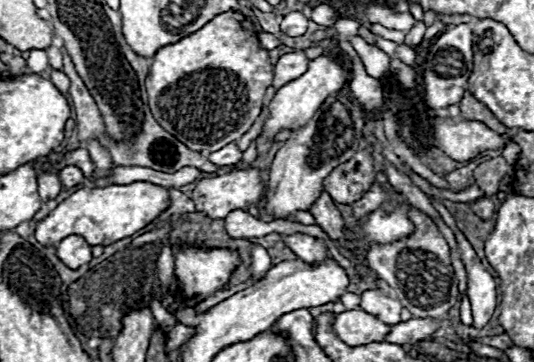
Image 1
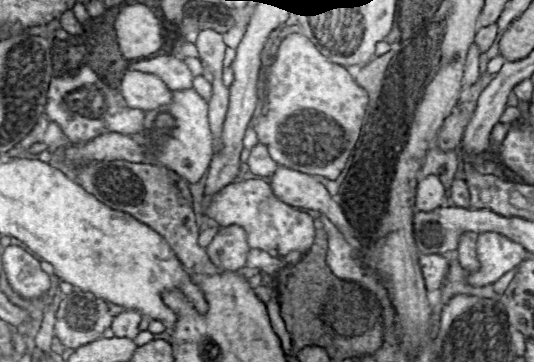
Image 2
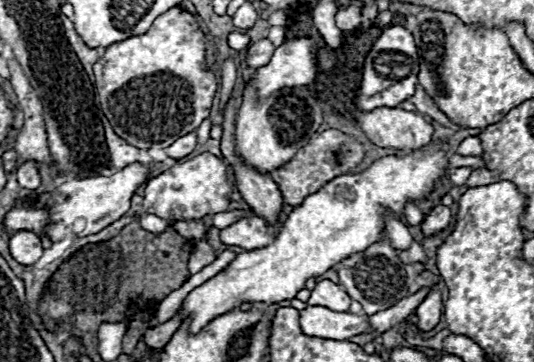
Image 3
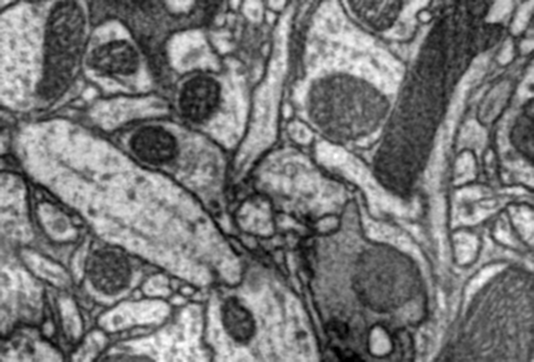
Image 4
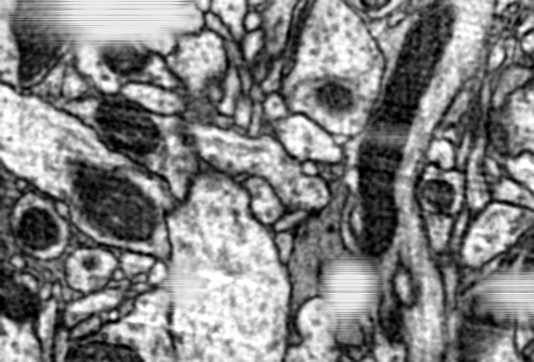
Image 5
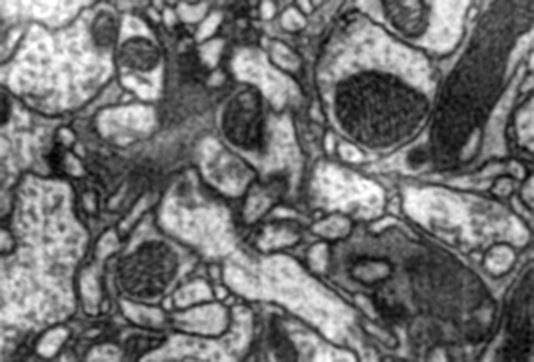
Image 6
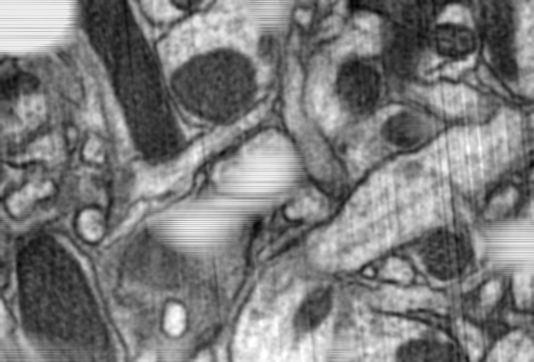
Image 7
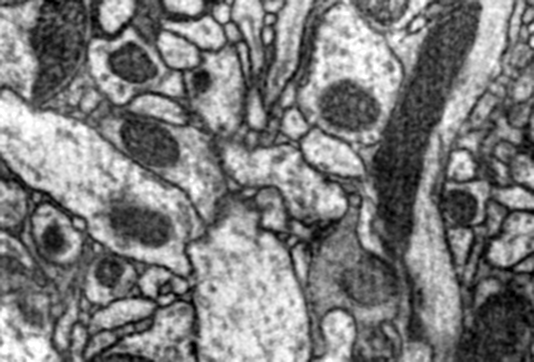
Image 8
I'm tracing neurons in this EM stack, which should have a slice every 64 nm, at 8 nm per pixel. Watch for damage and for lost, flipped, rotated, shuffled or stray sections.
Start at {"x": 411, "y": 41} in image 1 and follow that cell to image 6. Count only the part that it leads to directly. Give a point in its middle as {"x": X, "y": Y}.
{"x": 170, "y": 23}

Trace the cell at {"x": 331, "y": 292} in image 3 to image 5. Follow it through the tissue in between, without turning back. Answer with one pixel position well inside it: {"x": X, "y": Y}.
{"x": 130, "y": 262}

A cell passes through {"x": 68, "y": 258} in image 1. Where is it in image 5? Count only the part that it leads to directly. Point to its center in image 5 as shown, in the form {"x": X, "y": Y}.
{"x": 437, "y": 228}

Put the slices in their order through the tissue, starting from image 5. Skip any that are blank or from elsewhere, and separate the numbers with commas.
5, 8, 2, 4, 7, 3, 6, 1

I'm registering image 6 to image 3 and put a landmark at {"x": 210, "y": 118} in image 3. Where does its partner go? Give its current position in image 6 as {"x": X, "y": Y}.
{"x": 322, "y": 118}

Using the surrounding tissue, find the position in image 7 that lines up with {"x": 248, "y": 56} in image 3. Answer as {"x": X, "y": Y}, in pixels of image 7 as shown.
{"x": 311, "y": 32}

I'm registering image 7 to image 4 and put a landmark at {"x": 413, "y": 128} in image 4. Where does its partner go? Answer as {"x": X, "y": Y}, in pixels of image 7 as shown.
{"x": 146, "y": 106}

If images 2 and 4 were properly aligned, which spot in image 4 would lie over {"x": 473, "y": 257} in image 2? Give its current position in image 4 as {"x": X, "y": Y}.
{"x": 504, "y": 232}

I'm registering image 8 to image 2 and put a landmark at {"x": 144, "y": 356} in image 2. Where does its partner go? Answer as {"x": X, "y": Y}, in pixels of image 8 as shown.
{"x": 171, "y": 317}

